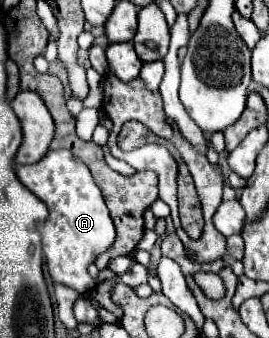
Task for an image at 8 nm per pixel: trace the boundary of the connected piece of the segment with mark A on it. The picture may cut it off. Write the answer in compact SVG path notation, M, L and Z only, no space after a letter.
M48 150L48 154L36 164L18 164L16 176L48 206L48 218L40 234L42 252L52 280L78 292L94 290L96 282L86 268L96 260L98 254L110 248L116 232L102 192L92 180L88 166L68 150Z

